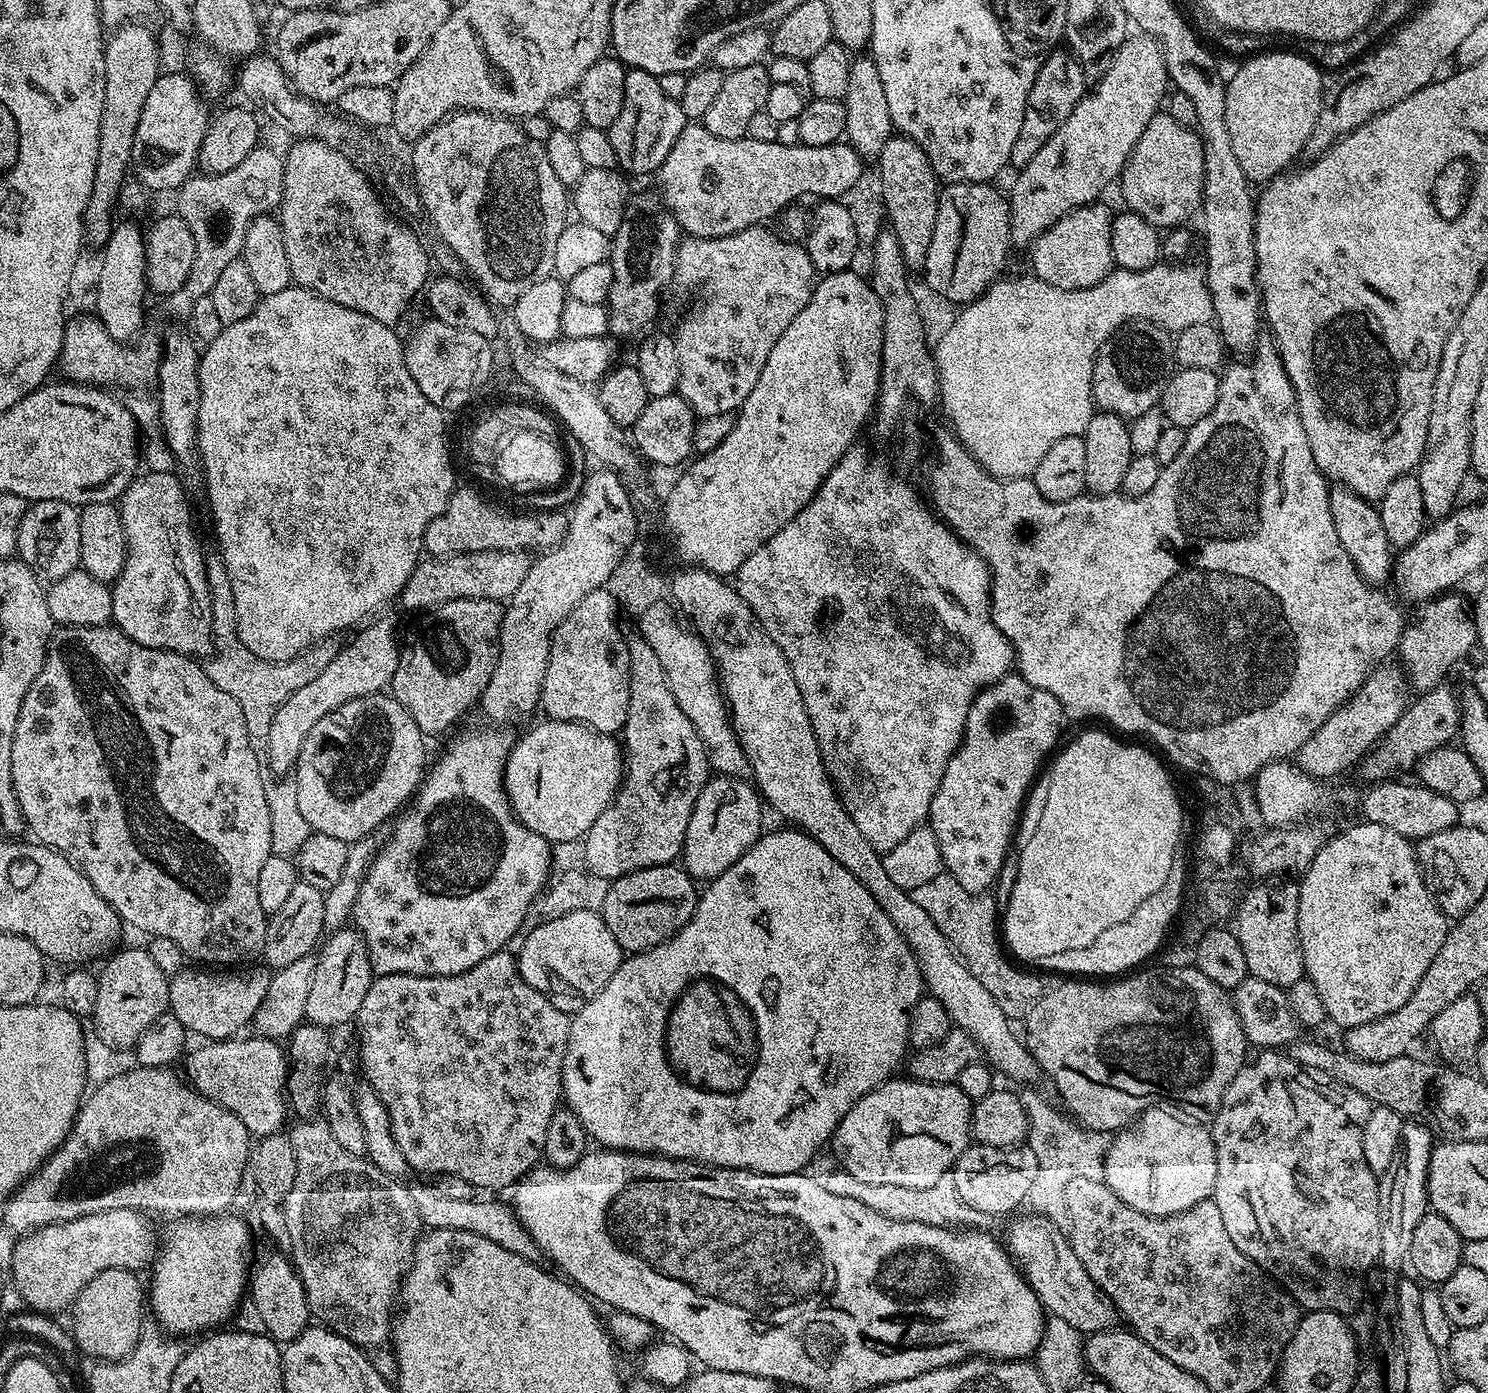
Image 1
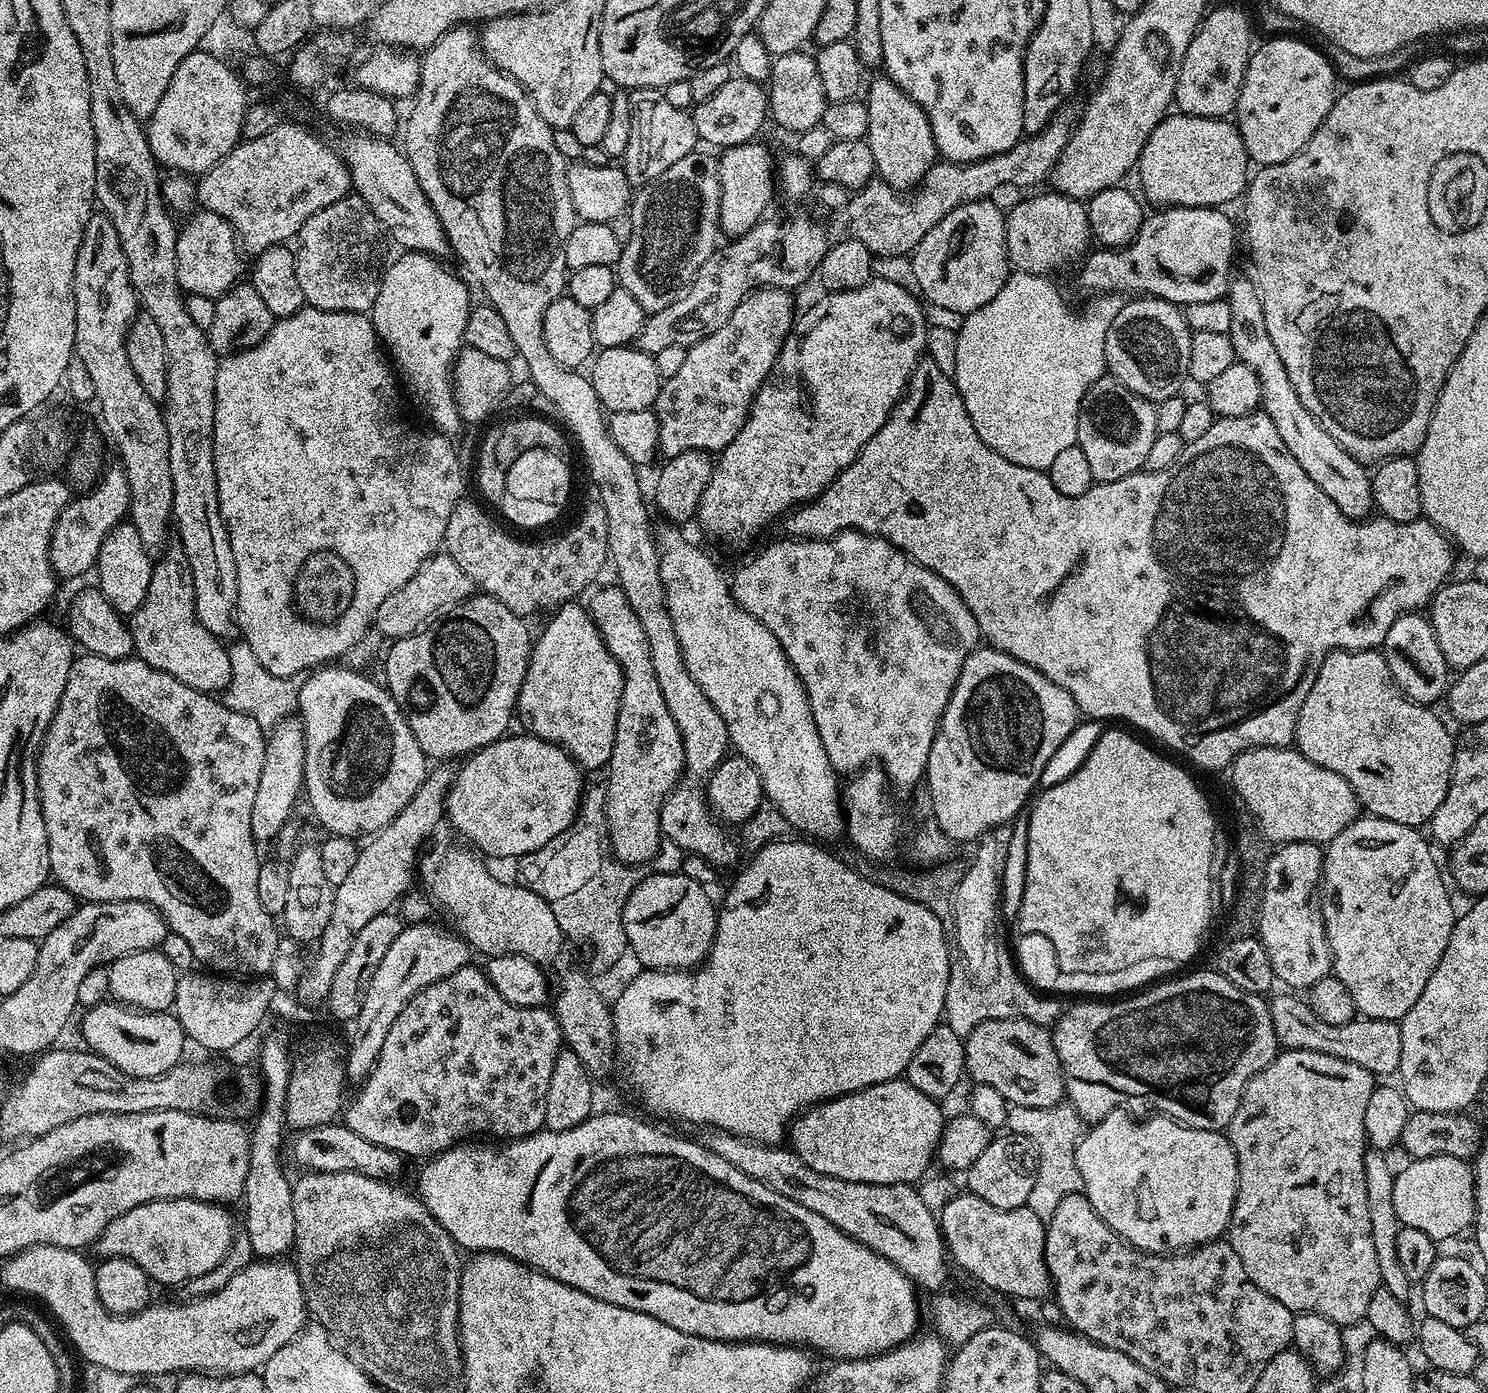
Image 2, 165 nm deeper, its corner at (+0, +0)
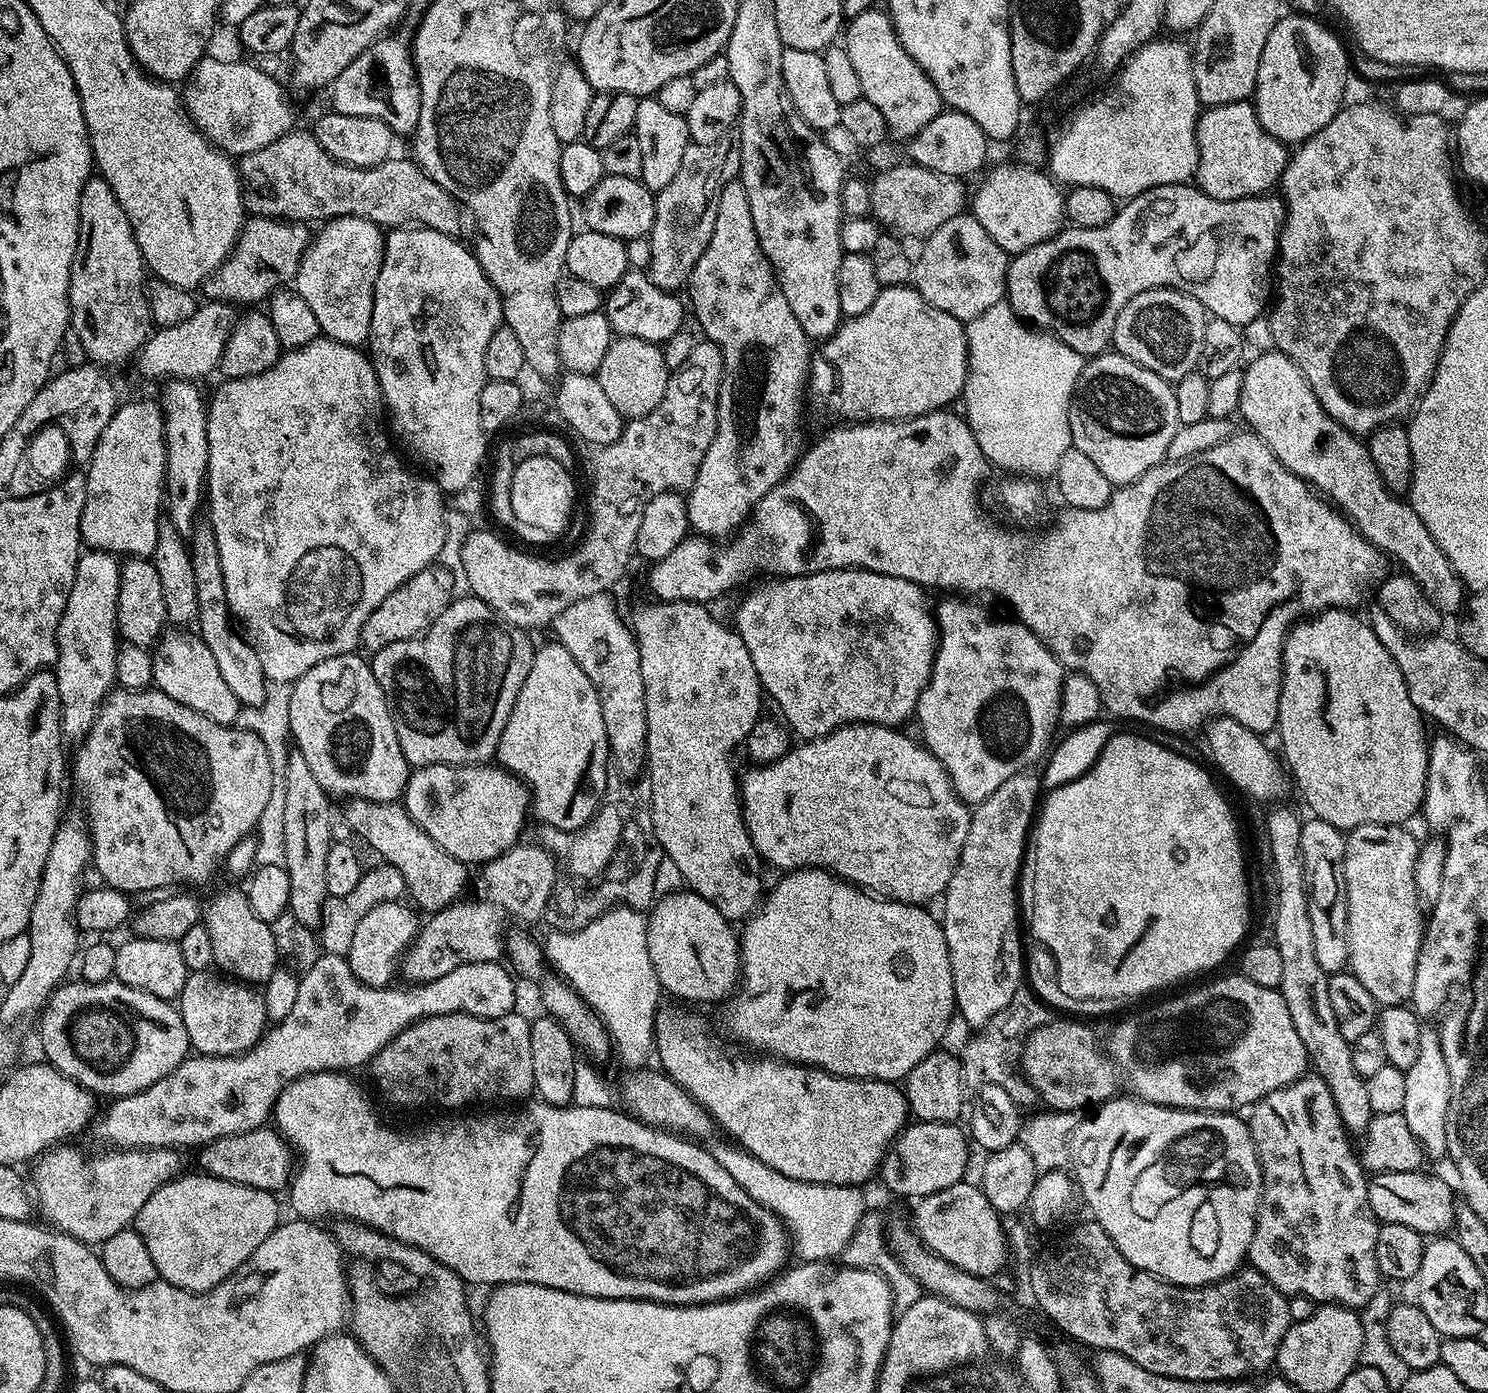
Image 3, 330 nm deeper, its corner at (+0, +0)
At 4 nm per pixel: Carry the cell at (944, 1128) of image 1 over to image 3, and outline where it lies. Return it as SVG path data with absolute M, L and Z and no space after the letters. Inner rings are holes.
M664 1006L656 1013L655 1059L660 1059L659 1067L664 1075L682 1086L682 1090L689 1092L707 1109L713 1119L736 1138L734 1140L739 1147L779 1174L802 1182L864 1186L871 1176L879 1173L885 1154L910 1120L908 1097L895 1083L831 1076L821 1068L792 1064L767 1054L757 1058L711 1036L711 1026L698 1013L687 1012L684 1006L676 1007L680 1008Z

